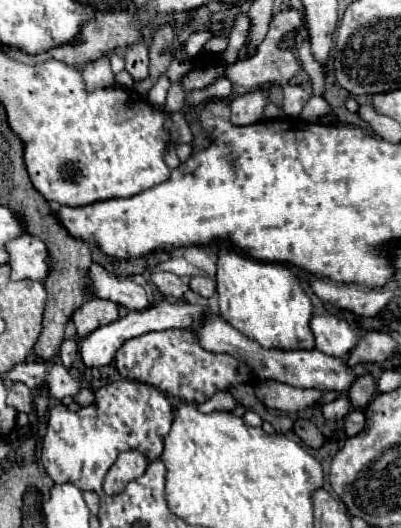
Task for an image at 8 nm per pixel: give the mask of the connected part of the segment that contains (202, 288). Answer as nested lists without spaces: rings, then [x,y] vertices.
[[[193,277],[191,279],[191,289],[205,299],[211,299],[215,295],[215,283],[209,277]]]

